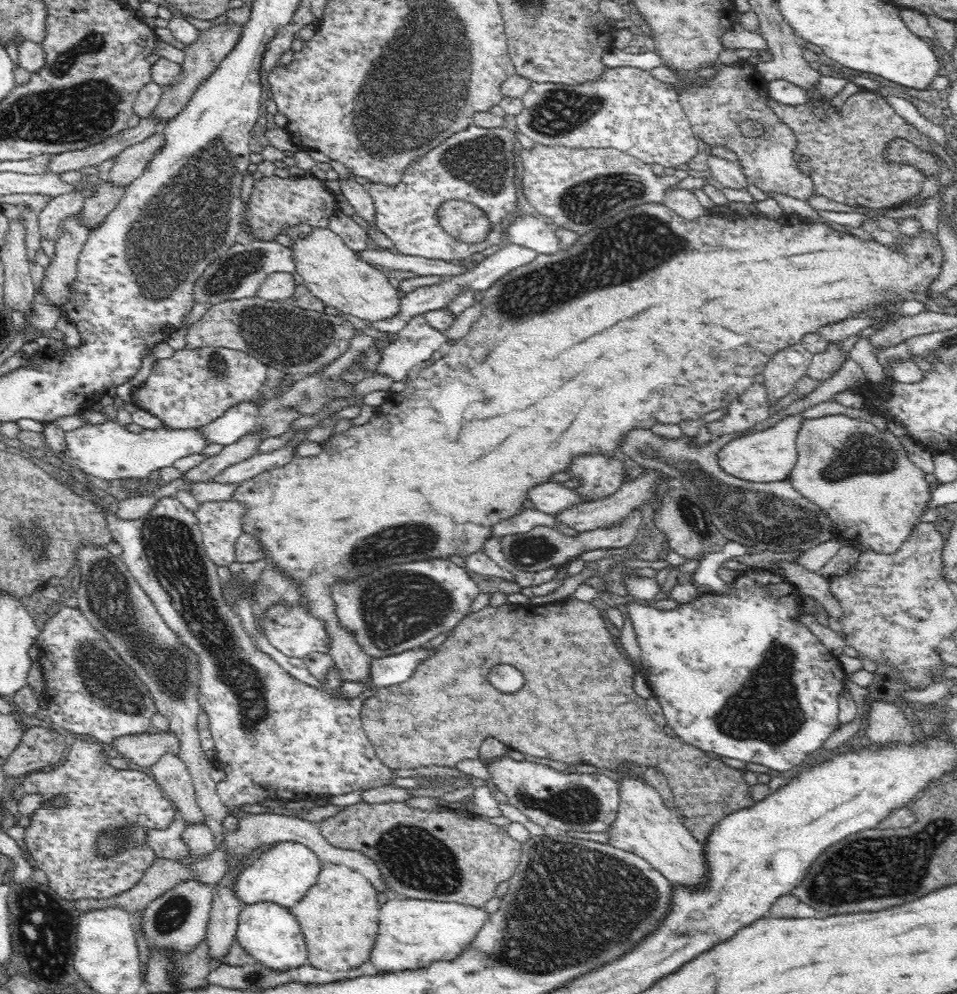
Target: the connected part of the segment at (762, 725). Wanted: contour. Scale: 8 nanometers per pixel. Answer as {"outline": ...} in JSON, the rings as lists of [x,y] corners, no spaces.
{"outline":[[[750,570],[743,571],[733,583],[728,585],[726,591],[721,594],[707,594],[702,598],[704,602],[692,602],[692,604],[682,604],[676,610],[664,612],[647,606],[638,604],[628,597],[629,604],[627,611],[632,627],[636,632],[638,644],[642,648],[642,663],[644,670],[648,670],[648,684],[654,690],[656,700],[662,706],[664,716],[668,718],[668,724],[674,728],[677,736],[686,743],[695,746],[697,749],[706,752],[714,752],[720,757],[736,758],[742,762],[753,762],[762,764],[769,770],[778,773],[792,771],[795,767],[801,767],[808,755],[819,748],[823,748],[824,742],[838,730],[843,724],[840,722],[839,698],[844,694],[848,673],[842,668],[841,662],[837,659],[837,654],[824,646],[818,638],[800,621],[803,614],[807,614],[803,607],[802,594],[793,588],[783,576],[773,573],[771,570]]]}

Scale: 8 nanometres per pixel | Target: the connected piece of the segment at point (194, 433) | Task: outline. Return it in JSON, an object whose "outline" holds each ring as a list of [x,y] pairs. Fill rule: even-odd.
{"outline":[[[118,421],[106,424],[88,425],[65,434],[67,448],[64,452],[54,452],[62,462],[85,472],[86,476],[95,476],[111,482],[120,479],[149,478],[152,472],[160,468],[174,467],[177,460],[192,454],[203,454],[212,443],[199,429],[176,430],[157,429],[135,434],[128,431]]]}

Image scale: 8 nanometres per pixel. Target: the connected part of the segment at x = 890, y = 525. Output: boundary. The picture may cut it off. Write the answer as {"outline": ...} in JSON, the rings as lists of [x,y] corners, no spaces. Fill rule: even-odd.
{"outline":[[[845,415],[808,419],[797,436],[800,450],[800,466],[793,470],[789,480],[800,494],[810,499],[816,507],[830,511],[830,518],[842,529],[841,540],[853,540],[859,549],[871,548],[878,553],[894,554],[910,536],[920,516],[931,500],[932,484],[925,479],[925,473],[908,459],[898,437],[885,435],[872,423],[856,420]],[[818,460],[826,462],[826,468],[818,466]]]}

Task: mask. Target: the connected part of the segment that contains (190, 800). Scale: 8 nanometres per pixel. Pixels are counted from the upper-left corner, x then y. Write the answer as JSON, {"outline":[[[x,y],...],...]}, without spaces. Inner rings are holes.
{"outline":[[[168,752],[168,754],[164,754],[160,762],[150,768],[150,772],[152,772],[152,778],[160,785],[165,797],[176,804],[177,816],[185,820],[188,825],[205,822],[206,818],[196,798],[192,775],[190,775],[186,763],[181,759],[180,753]]]}

